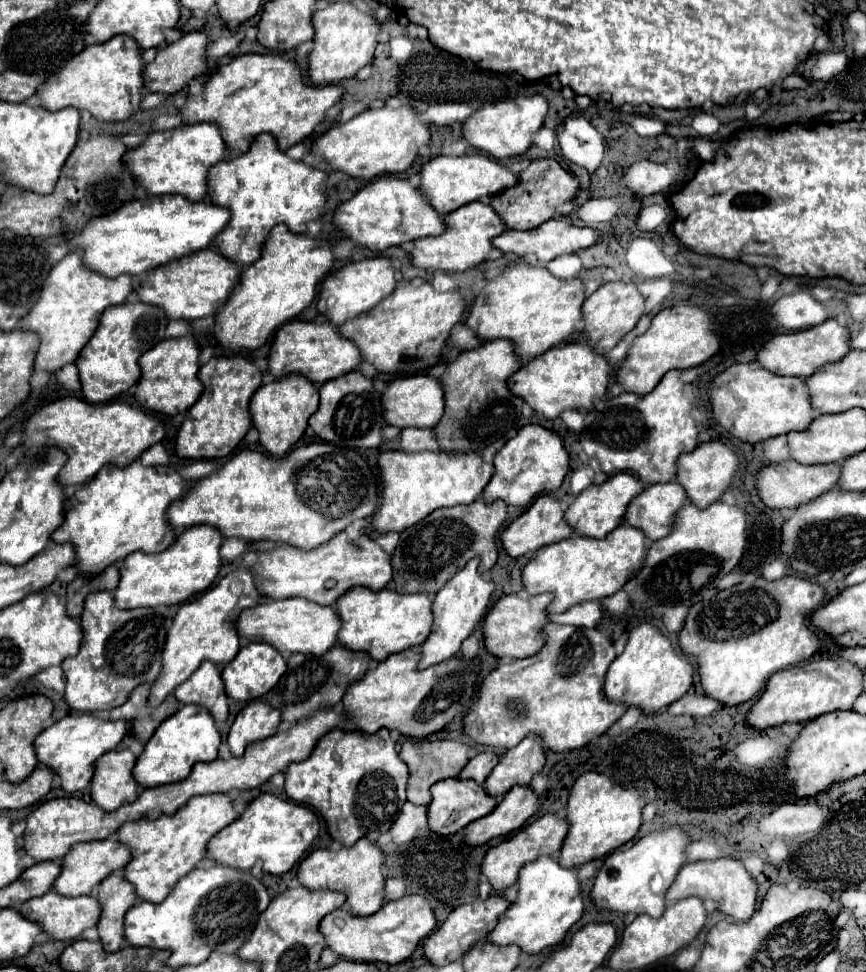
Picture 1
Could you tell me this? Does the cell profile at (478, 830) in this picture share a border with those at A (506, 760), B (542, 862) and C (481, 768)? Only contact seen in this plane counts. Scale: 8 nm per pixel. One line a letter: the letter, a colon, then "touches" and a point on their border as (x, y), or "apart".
A: touches (513, 787)
B: apart
C: apart

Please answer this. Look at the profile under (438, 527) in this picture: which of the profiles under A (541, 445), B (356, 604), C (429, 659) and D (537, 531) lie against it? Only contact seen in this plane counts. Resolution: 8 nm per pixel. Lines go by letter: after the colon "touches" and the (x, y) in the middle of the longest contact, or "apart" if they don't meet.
A: touches (494, 501)
B: touches (409, 593)
C: touches (462, 568)
D: touches (501, 529)

